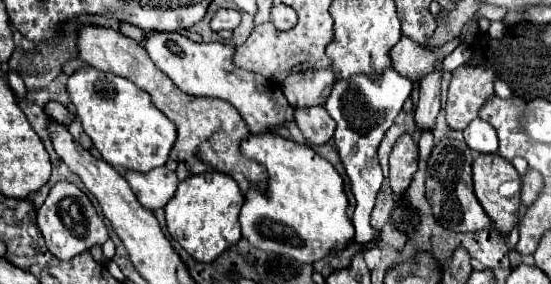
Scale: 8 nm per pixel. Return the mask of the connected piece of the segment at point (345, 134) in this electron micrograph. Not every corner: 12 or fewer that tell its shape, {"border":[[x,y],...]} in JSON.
{"border":[[391,69],[351,77],[325,101],[353,185],[357,243],[383,183],[377,147],[409,95]]}

